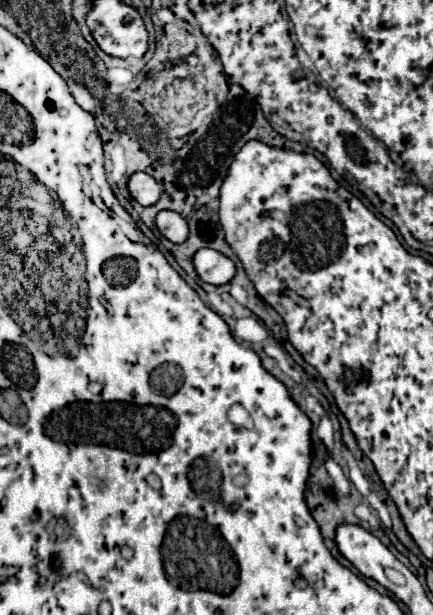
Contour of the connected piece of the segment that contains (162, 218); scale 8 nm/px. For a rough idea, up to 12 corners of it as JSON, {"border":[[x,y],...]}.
{"border":[[173,210],[157,214],[157,228],[173,244],[189,236],[187,220]]}

